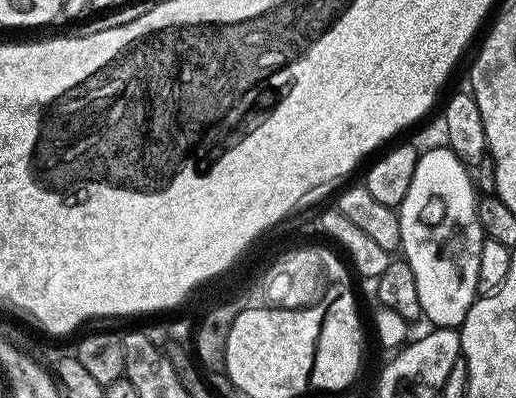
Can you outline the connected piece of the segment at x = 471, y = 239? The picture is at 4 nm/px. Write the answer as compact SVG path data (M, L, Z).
M440 146L424 151L413 170L413 182L405 198L397 205L401 222L401 252L407 265L417 278L417 298L421 302L421 313L427 316L428 325L436 328L458 329L469 314L471 305L477 299L477 266L481 260L481 246L484 242L483 225L479 223L476 201L472 200L467 186L468 165L462 164L451 153L450 148Z

